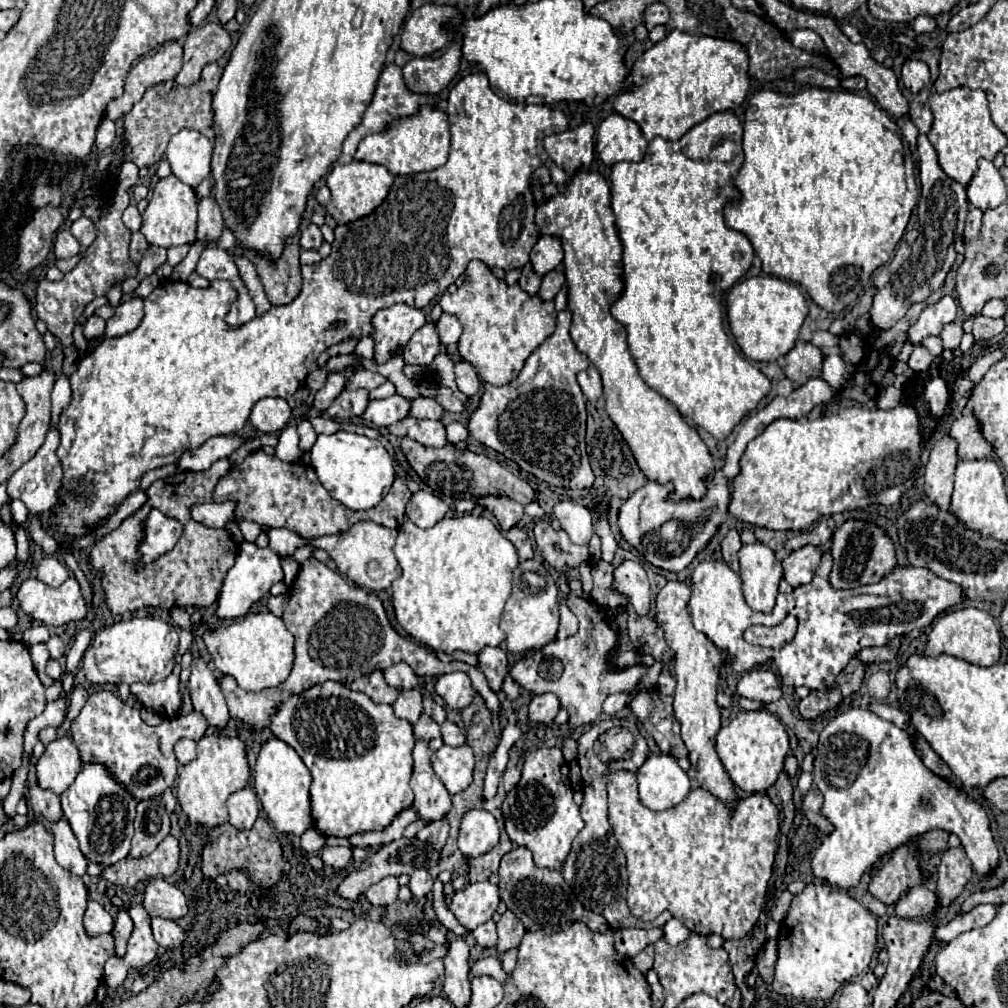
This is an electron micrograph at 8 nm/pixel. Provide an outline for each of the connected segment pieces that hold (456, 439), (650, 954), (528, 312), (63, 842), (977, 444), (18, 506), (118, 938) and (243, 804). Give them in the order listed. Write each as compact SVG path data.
M458 422L446 424L446 434L448 434L448 442L450 442L450 444L458 444L458 446L462 446L462 444L466 442L466 438L468 438L466 426L462 426L462 424L458 424Z
M652 944L646 946L638 956L632 958L632 964L634 964L642 974L646 974L646 972L652 968L652 962L654 962L654 946L652 946Z
M472 260L466 268L468 280L454 294L444 294L440 306L446 314L454 314L464 334L458 341L460 356L470 362L484 382L504 386L518 376L526 358L554 332L556 308L554 302L542 302L538 296L528 296L518 284L508 286L498 280L482 262Z
M60 818L60 820L52 822L52 834L54 834L54 856L56 856L56 862L62 868L70 870L72 874L84 876L88 860L78 850L78 840L76 840L68 820Z
M964 412L954 420L950 436L958 440L958 456L964 460L984 460L994 454L994 448L980 432L980 422L972 412Z
M12 500L10 510L12 510L12 516L14 516L14 522L16 522L16 524L24 524L24 522L28 520L28 510L26 510L24 502L20 502L20 500Z
M122 910L122 912L118 914L114 924L114 930L112 930L116 956L125 955L128 938L130 938L130 934L132 934L132 928L134 928L134 922L132 922L132 918L128 916L128 912L124 912L124 910Z
M242 788L228 798L228 812L230 824L238 830L250 830L258 818L258 798L252 788Z

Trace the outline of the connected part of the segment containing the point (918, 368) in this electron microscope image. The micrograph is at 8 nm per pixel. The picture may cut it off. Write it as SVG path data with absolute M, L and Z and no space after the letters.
M916 344L912 356L910 356L910 360L908 360L908 366L910 366L914 372L922 372L922 370L926 370L926 368L930 366L930 362L932 362L932 354L930 354L924 346Z

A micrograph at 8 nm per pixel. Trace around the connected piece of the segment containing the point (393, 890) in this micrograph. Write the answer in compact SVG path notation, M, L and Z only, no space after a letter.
M388 876L376 884L372 884L366 890L366 898L374 906L388 906L394 904L398 898L398 880L394 876Z

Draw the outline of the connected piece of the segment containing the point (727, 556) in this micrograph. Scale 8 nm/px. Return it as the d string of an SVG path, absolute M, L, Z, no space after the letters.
M730 530L726 534L726 538L722 540L722 556L724 556L724 562L728 564L730 570L738 572L738 550L740 550L742 542L740 542L740 536L736 530Z

